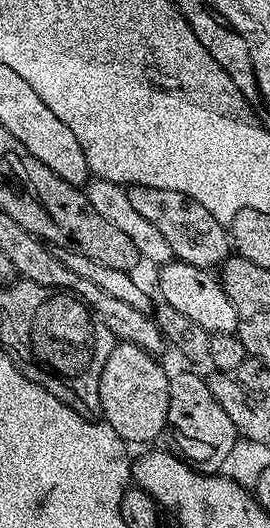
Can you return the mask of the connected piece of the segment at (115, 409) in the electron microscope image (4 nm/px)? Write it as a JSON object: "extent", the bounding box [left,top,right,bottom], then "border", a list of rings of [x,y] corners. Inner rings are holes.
{"extent":[101,341,171,446],"border":[[[125,341],[115,344],[101,371],[102,420],[132,446],[158,442],[155,440],[167,429],[171,377],[155,361],[158,360],[146,349]]]}

